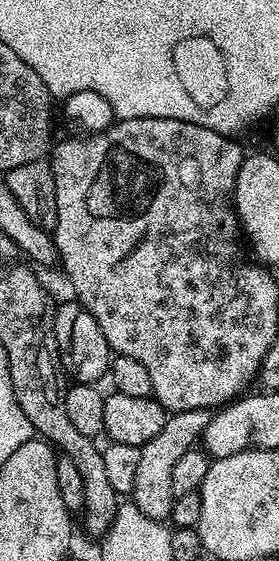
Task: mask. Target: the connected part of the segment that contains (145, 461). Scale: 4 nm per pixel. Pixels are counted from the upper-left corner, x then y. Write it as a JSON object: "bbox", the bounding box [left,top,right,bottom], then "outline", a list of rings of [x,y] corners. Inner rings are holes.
{"bbox":[130,410,210,522],"outline":[[[191,410],[190,412],[178,412],[177,414],[169,413],[168,419],[164,422],[162,432],[158,432],[158,436],[154,436],[154,440],[150,440],[144,446],[140,447],[140,455],[138,456],[138,473],[134,476],[134,488],[130,495],[131,505],[137,506],[146,516],[150,516],[150,520],[155,522],[164,522],[172,517],[172,506],[177,500],[174,492],[174,464],[178,464],[178,459],[186,456],[188,450],[193,449],[203,439],[204,429],[210,417],[207,410]]]}

